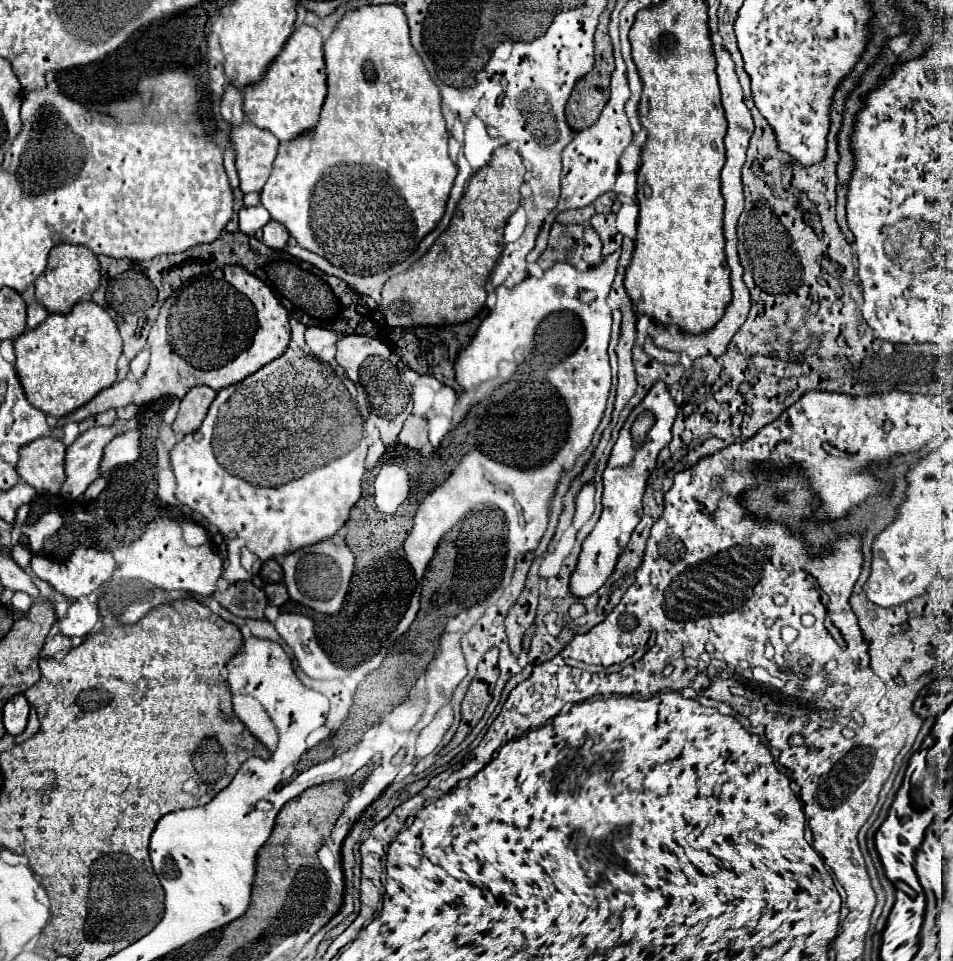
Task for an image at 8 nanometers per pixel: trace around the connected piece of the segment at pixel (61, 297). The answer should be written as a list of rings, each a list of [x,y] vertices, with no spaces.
[[[60,243],[52,247],[48,257],[46,271],[36,279],[36,299],[50,311],[50,313],[66,313],[78,303],[84,295],[90,295],[100,285],[100,265],[96,255],[84,245],[68,245]]]

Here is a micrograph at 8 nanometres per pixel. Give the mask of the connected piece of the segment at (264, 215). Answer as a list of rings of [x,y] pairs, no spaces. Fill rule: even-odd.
[[[242,207],[240,209],[240,231],[246,235],[254,235],[270,221],[270,213],[260,207]]]

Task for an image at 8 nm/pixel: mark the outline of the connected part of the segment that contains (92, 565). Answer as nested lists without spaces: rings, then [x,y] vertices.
[[[78,547],[74,549],[72,557],[64,563],[56,563],[56,561],[50,561],[42,555],[34,555],[32,557],[32,571],[38,579],[44,579],[48,581],[56,591],[68,595],[70,599],[80,599],[84,595],[90,595],[92,591],[96,591],[100,585],[104,585],[112,573],[116,569],[116,561],[112,557],[110,551],[100,551],[100,549],[92,549],[92,547]]]

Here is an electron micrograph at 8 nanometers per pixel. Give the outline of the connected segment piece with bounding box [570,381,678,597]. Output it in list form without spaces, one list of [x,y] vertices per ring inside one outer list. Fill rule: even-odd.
[[[656,381],[652,385],[652,389],[646,393],[646,397],[640,401],[640,405],[634,407],[632,413],[628,415],[628,419],[626,419],[626,423],[624,423],[624,427],[620,431],[620,437],[618,437],[612,453],[610,453],[608,467],[604,469],[604,495],[602,495],[604,509],[602,509],[600,521],[596,523],[596,527],[592,529],[592,533],[584,539],[582,551],[578,555],[576,569],[574,569],[572,579],[570,579],[570,591],[576,597],[586,597],[586,595],[598,591],[606,583],[606,579],[610,577],[610,573],[612,573],[612,569],[616,565],[618,555],[628,545],[630,533],[634,531],[634,527],[638,525],[638,521],[642,517],[642,495],[644,495],[644,489],[646,489],[646,481],[648,481],[650,473],[656,467],[658,453],[672,439],[670,427],[672,427],[672,423],[676,419],[676,413],[678,413],[678,405],[676,405],[674,397],[670,395],[670,391],[666,389],[666,383],[664,381]],[[646,409],[654,413],[656,423],[648,431],[648,435],[644,439],[644,445],[636,447],[632,443],[630,427],[632,427],[634,419],[642,411],[646,411]]]

